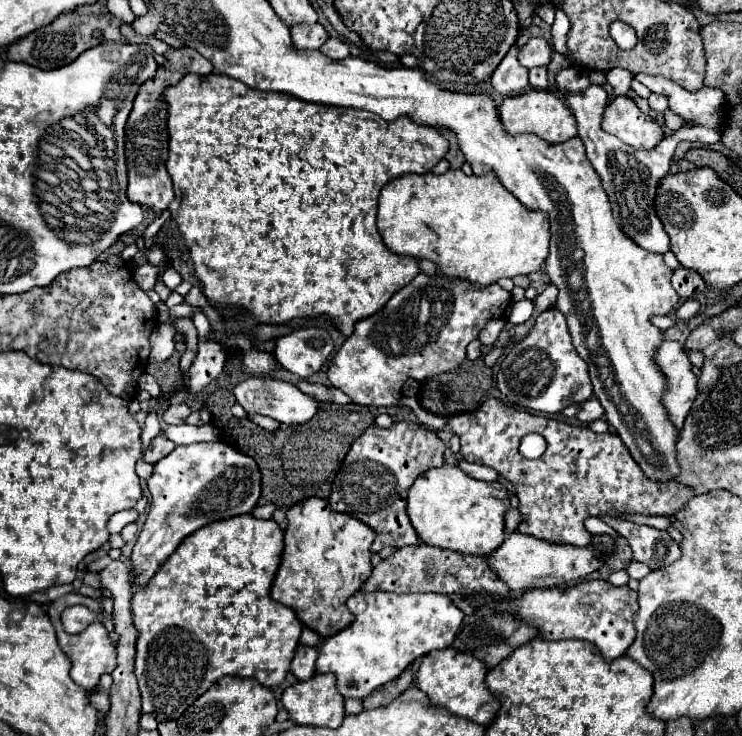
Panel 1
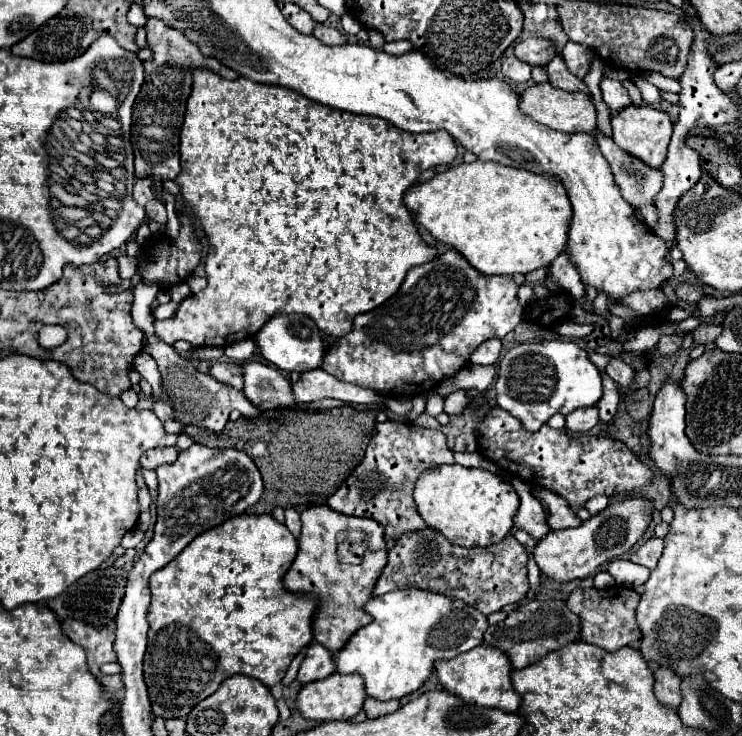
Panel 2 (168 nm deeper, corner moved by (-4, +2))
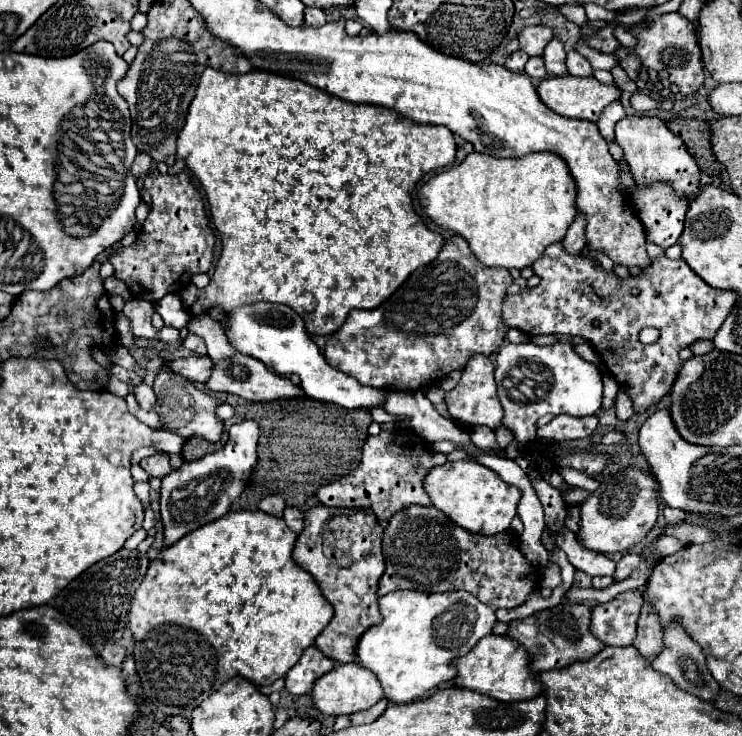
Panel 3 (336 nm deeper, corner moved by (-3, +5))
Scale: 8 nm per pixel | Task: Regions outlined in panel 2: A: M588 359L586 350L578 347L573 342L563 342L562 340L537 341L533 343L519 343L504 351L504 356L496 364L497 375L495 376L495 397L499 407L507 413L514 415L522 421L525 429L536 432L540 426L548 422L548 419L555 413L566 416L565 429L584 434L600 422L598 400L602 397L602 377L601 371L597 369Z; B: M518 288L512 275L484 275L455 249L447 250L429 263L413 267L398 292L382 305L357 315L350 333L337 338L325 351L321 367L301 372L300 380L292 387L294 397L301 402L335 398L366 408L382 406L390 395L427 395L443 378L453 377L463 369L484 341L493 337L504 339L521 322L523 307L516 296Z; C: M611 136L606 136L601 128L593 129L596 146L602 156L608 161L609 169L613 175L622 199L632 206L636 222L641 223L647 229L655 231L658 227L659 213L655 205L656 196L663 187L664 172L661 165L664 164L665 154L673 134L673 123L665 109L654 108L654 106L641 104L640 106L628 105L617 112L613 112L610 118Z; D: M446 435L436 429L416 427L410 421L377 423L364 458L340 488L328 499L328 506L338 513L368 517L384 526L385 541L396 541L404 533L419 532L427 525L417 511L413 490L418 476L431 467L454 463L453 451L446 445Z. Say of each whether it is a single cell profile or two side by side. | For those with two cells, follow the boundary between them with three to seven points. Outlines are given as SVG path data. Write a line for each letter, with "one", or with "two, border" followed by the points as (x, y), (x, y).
A: two, border (595, 405), (579, 407), (564, 415)
B: two, border (320, 368), (323, 368), (339, 380), (369, 388), (385, 397)
C: two, border (611, 136), (613, 142), (621, 148), (624, 148), (652, 166), (660, 167)
D: one

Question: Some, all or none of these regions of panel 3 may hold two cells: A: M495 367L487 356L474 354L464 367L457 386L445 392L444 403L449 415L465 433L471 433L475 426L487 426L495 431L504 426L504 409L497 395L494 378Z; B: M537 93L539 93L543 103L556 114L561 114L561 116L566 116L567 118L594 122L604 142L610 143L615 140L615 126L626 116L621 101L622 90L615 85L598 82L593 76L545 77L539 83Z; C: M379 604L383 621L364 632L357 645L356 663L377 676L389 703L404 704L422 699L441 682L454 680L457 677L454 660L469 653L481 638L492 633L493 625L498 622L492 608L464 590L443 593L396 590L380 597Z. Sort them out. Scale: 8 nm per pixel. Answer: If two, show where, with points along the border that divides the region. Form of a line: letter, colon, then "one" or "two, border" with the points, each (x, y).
A: one
B: two, border (620, 100), (611, 101), (600, 112), (595, 122)
C: one

